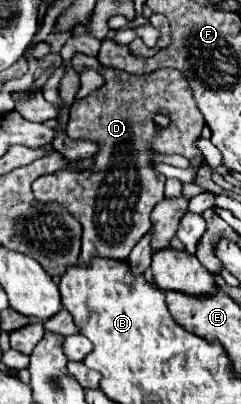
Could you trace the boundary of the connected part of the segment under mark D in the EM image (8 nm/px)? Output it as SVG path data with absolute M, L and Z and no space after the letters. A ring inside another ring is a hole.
M75 54L71 58L73 70L77 74L81 74L85 68L93 68L97 70L103 78L105 84L91 96L81 98L81 100L73 100L71 104L71 118L69 124L65 128L67 136L71 140L91 140L99 146L97 154L93 154L91 158L91 166L89 168L79 168L79 164L83 162L79 160L71 160L69 168L55 172L51 176L41 176L33 182L33 194L39 202L49 204L49 202L57 202L63 208L67 208L67 212L77 218L83 226L83 246L81 246L81 256L79 260L83 264L87 264L93 256L105 256L105 258L113 258L113 260L127 260L129 252L133 250L133 246L141 240L143 234L147 234L151 230L151 210L153 206L163 200L163 186L165 186L165 176L155 168L153 156L157 154L181 154L191 158L199 158L201 168L207 166L201 150L197 148L197 140L201 138L201 130L205 126L205 118L201 116L191 92L189 92L189 84L185 80L185 76L181 76L181 72L173 70L173 68L159 68L155 72L149 74L127 74L115 68L107 68L103 66L95 56L87 56L87 54ZM161 110L169 112L169 126L159 126L153 118L155 114L159 114Z

